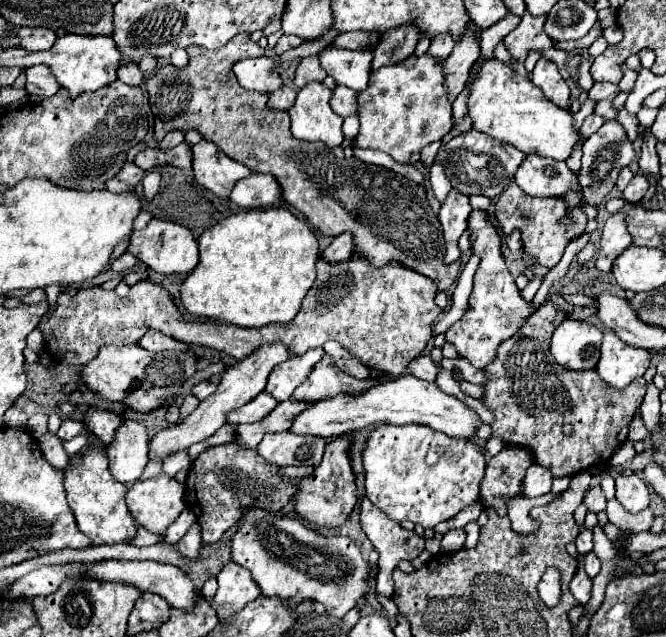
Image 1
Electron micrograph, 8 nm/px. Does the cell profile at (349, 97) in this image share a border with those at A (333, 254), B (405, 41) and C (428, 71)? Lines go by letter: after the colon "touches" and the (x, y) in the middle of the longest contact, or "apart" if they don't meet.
A: apart
B: apart
C: touches (356, 102)

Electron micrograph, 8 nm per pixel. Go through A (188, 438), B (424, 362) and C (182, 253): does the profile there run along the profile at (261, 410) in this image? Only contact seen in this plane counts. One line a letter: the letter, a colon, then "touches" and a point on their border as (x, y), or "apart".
A: touches (243, 405)
B: apart
C: apart

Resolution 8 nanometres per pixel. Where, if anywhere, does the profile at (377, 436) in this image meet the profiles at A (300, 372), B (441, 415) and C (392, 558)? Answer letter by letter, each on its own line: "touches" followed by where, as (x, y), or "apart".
A: apart
B: touches (427, 426)
C: touches (381, 510)

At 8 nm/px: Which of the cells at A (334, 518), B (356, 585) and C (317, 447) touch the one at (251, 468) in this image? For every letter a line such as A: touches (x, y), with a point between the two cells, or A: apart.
A: touches (295, 486)
B: touches (254, 508)
C: touches (267, 460)

